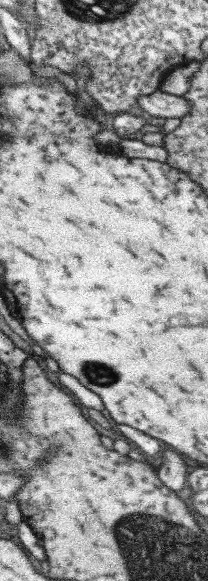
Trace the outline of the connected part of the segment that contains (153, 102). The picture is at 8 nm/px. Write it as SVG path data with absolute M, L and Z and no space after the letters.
M161 89L150 95L145 95L139 100L140 108L144 109L150 116L159 118L179 118L189 112L190 104L186 98L175 96Z

